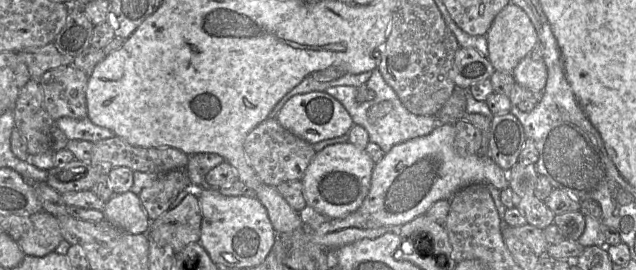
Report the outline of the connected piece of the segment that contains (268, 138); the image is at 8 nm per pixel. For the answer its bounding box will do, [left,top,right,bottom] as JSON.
[244,118,316,187]

